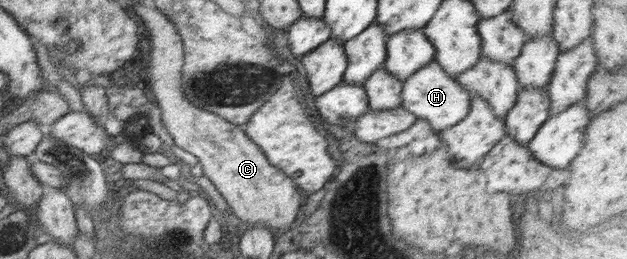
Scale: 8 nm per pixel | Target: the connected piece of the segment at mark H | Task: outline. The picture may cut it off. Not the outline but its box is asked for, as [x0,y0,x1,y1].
[401,60,471,134]

